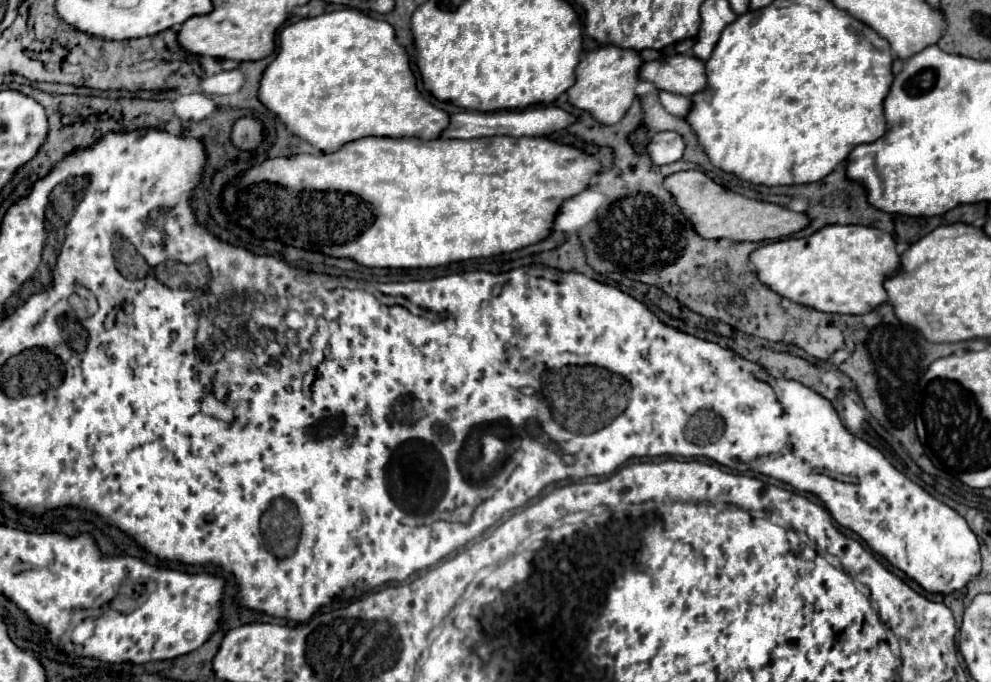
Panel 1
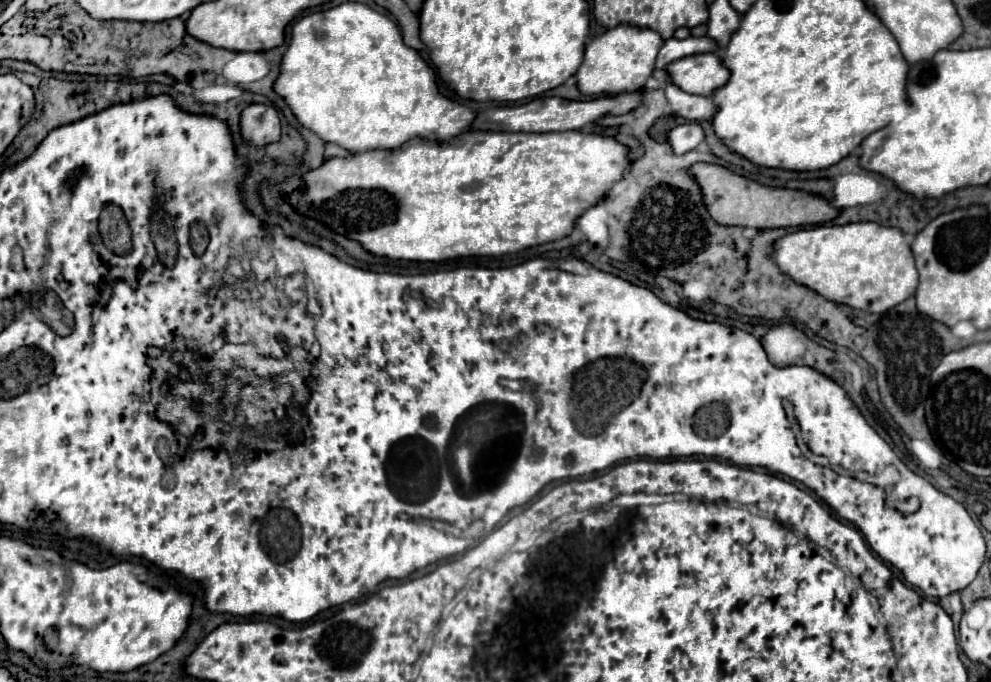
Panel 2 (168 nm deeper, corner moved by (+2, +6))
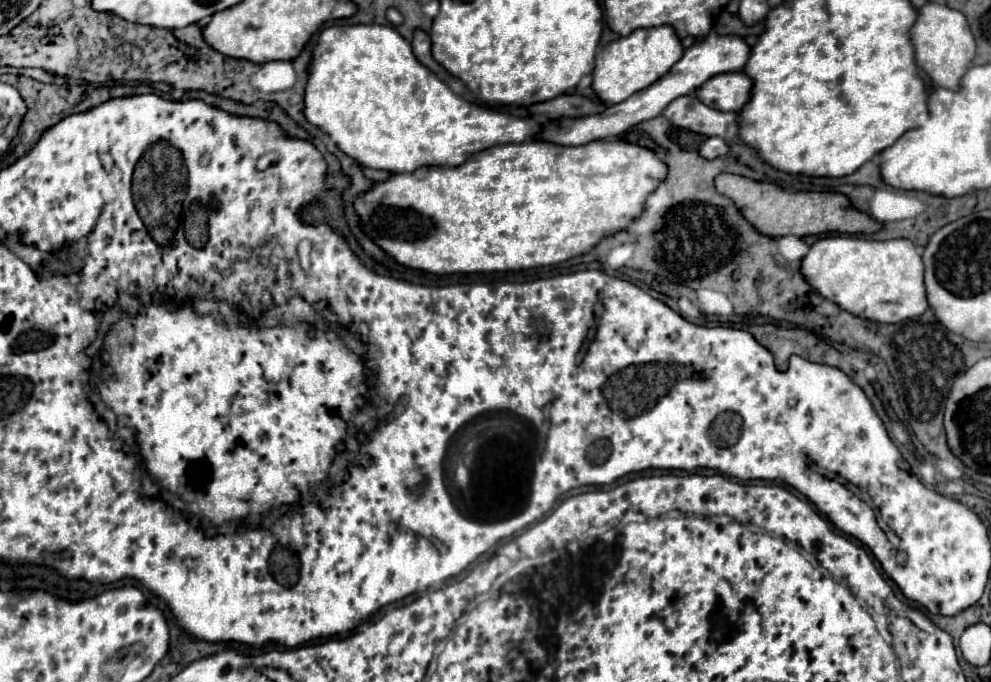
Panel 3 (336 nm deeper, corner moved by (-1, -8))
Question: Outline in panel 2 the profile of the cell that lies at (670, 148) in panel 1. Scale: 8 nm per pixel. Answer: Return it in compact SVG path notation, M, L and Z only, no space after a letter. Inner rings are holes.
M682 124L670 130L668 144L674 148L674 154L684 154L694 150L704 140L704 132L698 124Z

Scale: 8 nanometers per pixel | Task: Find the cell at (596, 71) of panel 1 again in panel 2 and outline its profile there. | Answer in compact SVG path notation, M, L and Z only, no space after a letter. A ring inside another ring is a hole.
M616 26L596 36L588 46L584 60L576 72L576 86L584 96L618 96L640 90L654 72L656 54L664 40L654 30L640 30L634 26Z

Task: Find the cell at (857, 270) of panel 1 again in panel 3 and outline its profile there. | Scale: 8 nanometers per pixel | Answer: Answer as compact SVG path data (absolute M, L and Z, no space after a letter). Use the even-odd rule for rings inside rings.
M831 236L817 240L811 246L809 254L803 258L801 272L821 296L835 302L839 308L867 320L895 324L909 318L917 318L929 308L925 296L923 252L924 247L917 247L911 240L879 242L879 240L853 238L853 236Z

